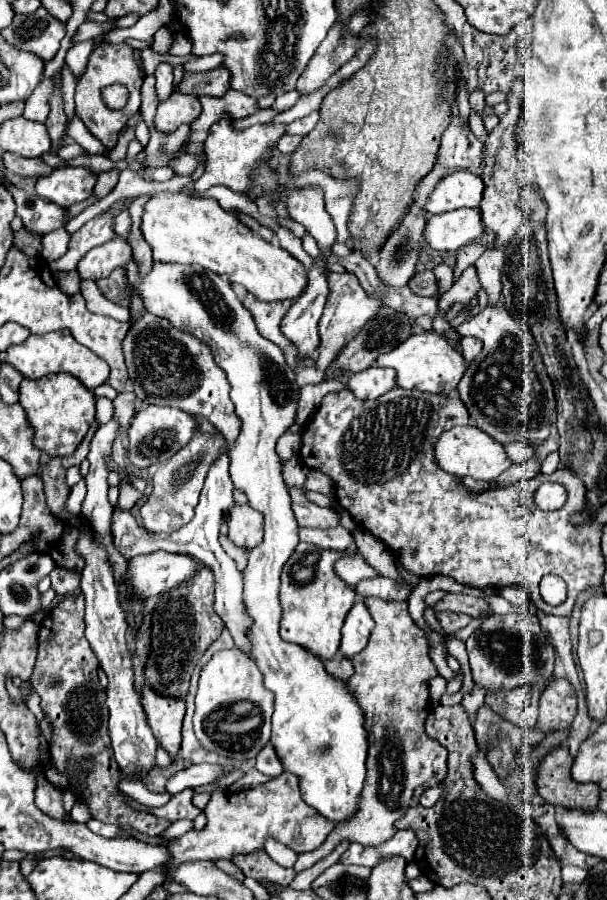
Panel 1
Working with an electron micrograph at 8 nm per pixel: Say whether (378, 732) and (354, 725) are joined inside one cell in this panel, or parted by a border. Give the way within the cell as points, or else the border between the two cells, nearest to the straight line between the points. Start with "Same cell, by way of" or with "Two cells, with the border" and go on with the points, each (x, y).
Two cells, with the border (356, 809), (366, 776), (368, 730), (365, 726), (365, 711), (361, 708), (354, 689), (348, 687), (347, 681)

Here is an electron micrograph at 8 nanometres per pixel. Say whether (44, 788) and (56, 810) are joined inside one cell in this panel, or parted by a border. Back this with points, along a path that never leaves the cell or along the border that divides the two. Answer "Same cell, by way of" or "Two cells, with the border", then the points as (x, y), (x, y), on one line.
Same cell, by way of (47, 809)

